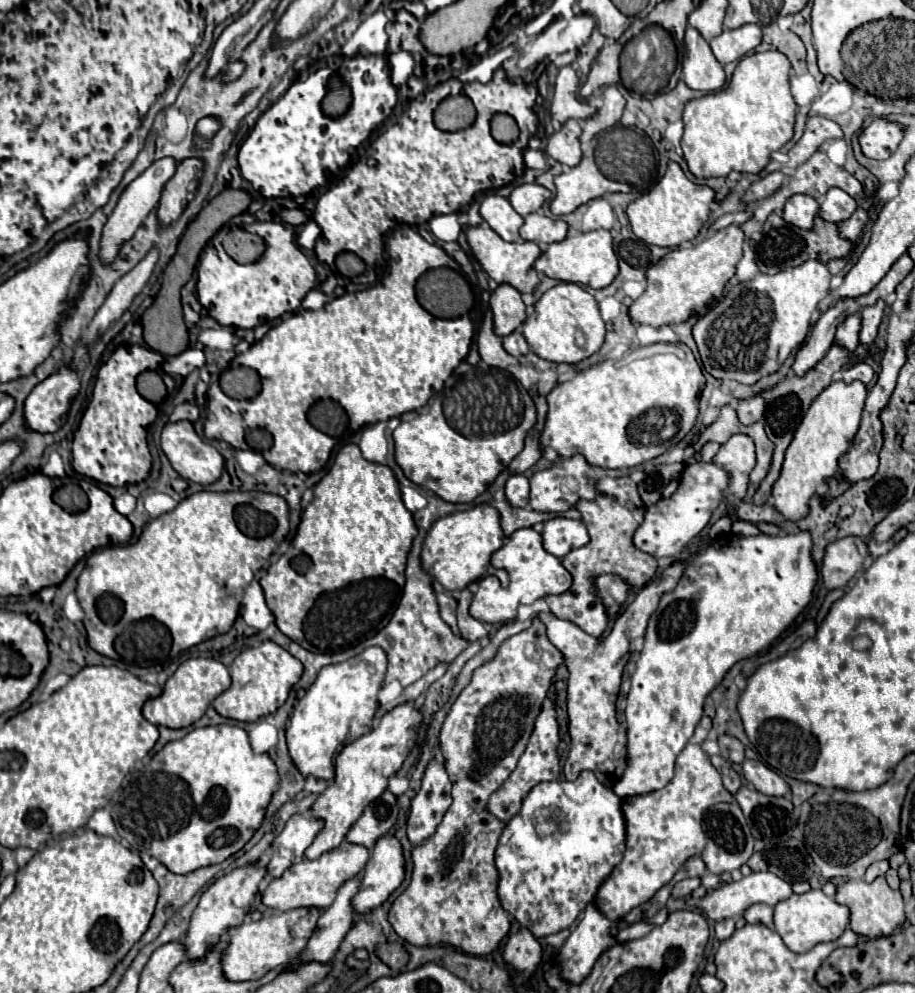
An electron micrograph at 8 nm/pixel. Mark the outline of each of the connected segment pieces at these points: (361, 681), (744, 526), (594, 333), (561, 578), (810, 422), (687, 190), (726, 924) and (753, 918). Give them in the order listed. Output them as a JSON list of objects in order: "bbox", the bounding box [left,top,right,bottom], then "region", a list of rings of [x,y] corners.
[{"bbox":[287,647,387,781],"region":[[[367,647],[363,653],[319,671],[315,683],[305,697],[297,701],[287,727],[289,755],[295,767],[305,775],[331,781],[335,777],[335,755],[353,739],[365,735],[373,727],[377,711],[377,693],[387,671],[387,653],[381,647]]]},{"bbox":[731,521,759,537],"region":[[[735,521],[733,527],[731,527],[731,531],[735,535],[741,535],[741,537],[753,537],[753,535],[759,533],[759,529],[753,523],[749,523],[749,521]]]},{"bbox":[521,283,605,363],"region":[[[557,283],[537,303],[521,327],[533,353],[553,363],[579,363],[591,357],[605,341],[605,323],[597,301],[577,283]]]},{"bbox":[471,529,571,623],"region":[[[519,529],[509,541],[493,553],[491,565],[507,573],[509,583],[503,587],[497,575],[487,575],[479,581],[479,589],[473,595],[471,615],[483,623],[505,623],[517,617],[519,605],[531,605],[547,595],[561,595],[571,587],[571,573],[563,567],[561,559],[547,553],[541,543],[541,535],[535,529]]]},{"bbox":[773,381,865,521],"region":[[[835,381],[822,391],[809,407],[805,419],[793,435],[791,445],[785,451],[781,475],[773,483],[773,507],[787,521],[799,521],[803,515],[807,515],[809,501],[815,495],[815,489],[837,473],[839,457],[849,451],[851,441],[859,429],[865,395],[865,385],[859,381],[853,381],[851,385]]]},{"bbox":[627,163,715,247],"region":[[[669,163],[665,177],[645,195],[631,201],[627,207],[627,217],[631,221],[633,233],[647,245],[659,247],[679,247],[685,241],[693,241],[701,227],[707,223],[709,205],[715,199],[715,191],[707,185],[697,185],[687,179],[679,163]]]},{"bbox":[715,919,735,941],"region":[[[725,919],[725,921],[717,923],[717,927],[715,927],[715,935],[717,935],[719,941],[729,939],[733,935],[733,931],[735,931],[735,921],[733,919]]]},{"bbox":[745,903,773,927],"region":[[[763,903],[751,905],[745,911],[745,917],[747,917],[747,923],[763,923],[767,927],[773,927],[773,907],[771,905],[763,905]]]}]

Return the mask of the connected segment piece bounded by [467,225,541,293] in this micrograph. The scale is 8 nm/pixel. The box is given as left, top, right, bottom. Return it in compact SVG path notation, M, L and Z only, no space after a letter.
M485 225L469 227L467 229L467 241L471 245L473 255L477 257L477 261L485 269L485 273L491 279L495 279L497 283L509 283L509 285L513 285L521 293L533 293L533 289L539 285L537 271L533 269L535 259L541 255L541 249L539 249L537 243L533 243L533 241L507 243L491 227L485 227Z

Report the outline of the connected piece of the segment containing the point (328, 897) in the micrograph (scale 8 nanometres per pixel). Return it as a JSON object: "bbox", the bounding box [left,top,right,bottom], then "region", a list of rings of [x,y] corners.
{"bbox":[263,841,369,911],"region":[[[343,841],[339,847],[323,853],[315,861],[299,861],[299,863],[291,865],[283,873],[283,877],[273,879],[269,883],[269,887],[263,893],[263,903],[277,911],[289,911],[289,909],[299,909],[299,907],[327,909],[333,903],[337,889],[351,877],[359,875],[359,871],[365,867],[367,859],[369,859],[367,847]]]}

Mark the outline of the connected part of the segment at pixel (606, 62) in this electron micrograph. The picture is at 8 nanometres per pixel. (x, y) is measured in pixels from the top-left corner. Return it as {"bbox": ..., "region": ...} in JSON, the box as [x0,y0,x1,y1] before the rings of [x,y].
{"bbox":[579,33,631,97],"region":[[[631,33],[623,35],[621,39],[617,39],[615,43],[611,45],[605,45],[601,49],[601,53],[597,55],[593,67],[591,67],[591,73],[585,81],[585,85],[581,87],[579,95],[581,97],[589,97],[593,91],[597,91],[599,87],[605,87],[605,85],[617,85],[621,81],[619,77],[619,53],[623,49],[623,45],[631,39],[629,37]]]}

